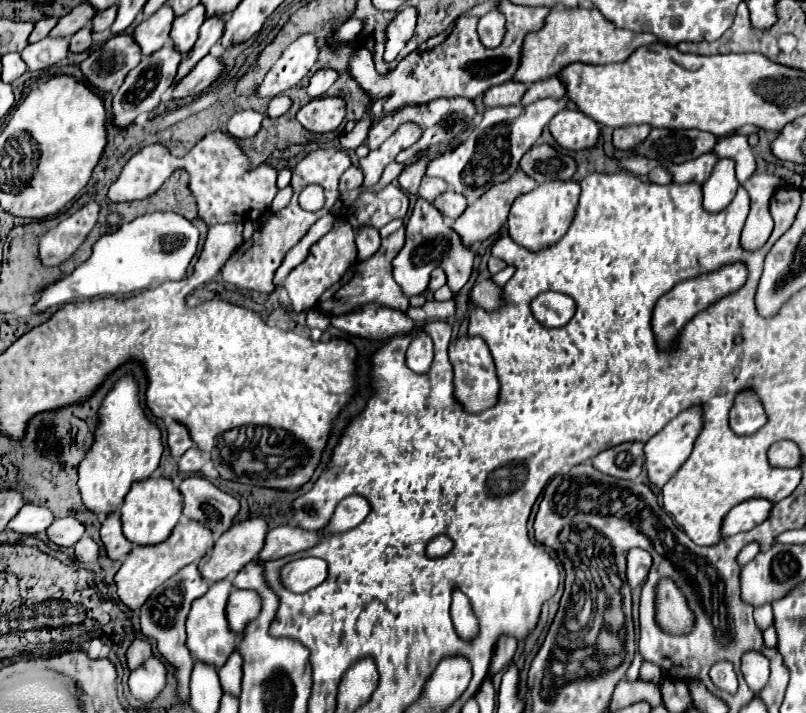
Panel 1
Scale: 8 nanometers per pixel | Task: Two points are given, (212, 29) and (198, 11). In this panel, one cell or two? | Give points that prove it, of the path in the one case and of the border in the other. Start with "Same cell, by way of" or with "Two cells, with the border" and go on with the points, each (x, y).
Two cells, with the border (183, 56), (187, 55), (188, 51), (196, 44), (200, 27), (207, 18)

